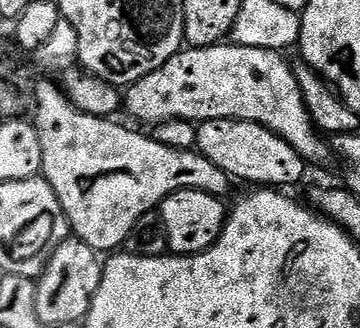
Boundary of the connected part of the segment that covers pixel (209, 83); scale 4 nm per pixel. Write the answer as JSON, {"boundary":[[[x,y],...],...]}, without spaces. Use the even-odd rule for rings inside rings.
{"boundary":[[[234,44],[184,48],[177,56],[173,56],[173,60],[157,68],[157,72],[149,72],[149,76],[126,87],[125,110],[128,110],[139,122],[155,122],[154,124],[178,118],[196,124],[216,122],[226,118],[261,124],[286,140],[303,157],[304,162],[308,164],[327,162],[331,154],[333,155],[332,147],[311,121],[311,113],[309,108],[305,108],[305,100],[301,96],[301,88],[297,84],[292,63],[287,63],[283,56],[277,50],[245,48]]]}

